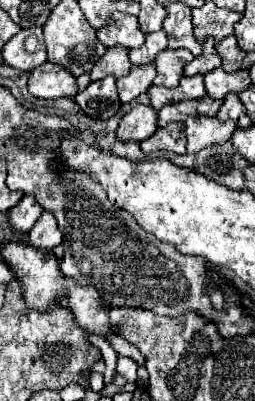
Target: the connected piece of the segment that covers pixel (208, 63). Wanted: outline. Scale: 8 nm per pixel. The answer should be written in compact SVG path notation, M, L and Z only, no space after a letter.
M208 38L204 44L202 44L202 54L200 56L196 56L186 68L184 68L184 74L186 76L196 76L196 74L206 74L206 72L212 72L212 70L216 70L220 64L222 64L222 60L220 60L220 56L216 54L216 48L214 48L214 40L212 38Z

